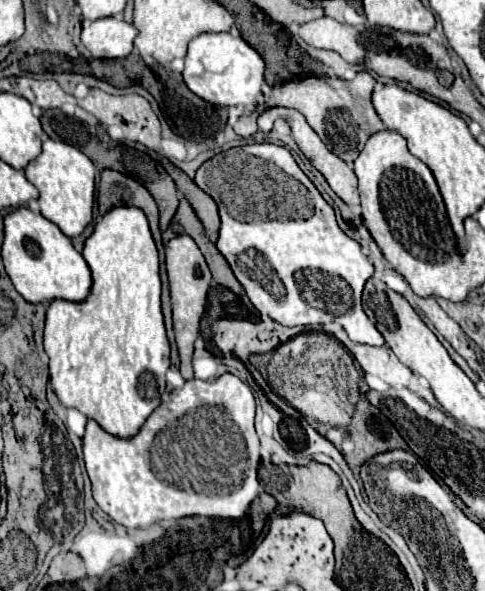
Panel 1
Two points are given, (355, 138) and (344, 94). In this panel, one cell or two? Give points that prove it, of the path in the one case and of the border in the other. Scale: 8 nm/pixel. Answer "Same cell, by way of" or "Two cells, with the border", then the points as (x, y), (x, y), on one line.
Same cell, by way of (355, 118)

